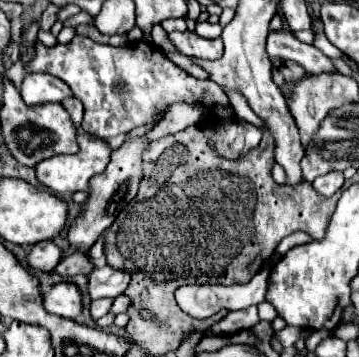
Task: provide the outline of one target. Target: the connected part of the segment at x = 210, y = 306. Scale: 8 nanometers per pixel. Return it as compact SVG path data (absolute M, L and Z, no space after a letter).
M263 267L245 285L185 285L177 289L175 297L179 307L193 319L207 319L221 307L229 311L247 309L265 301L269 273L271 271Z

